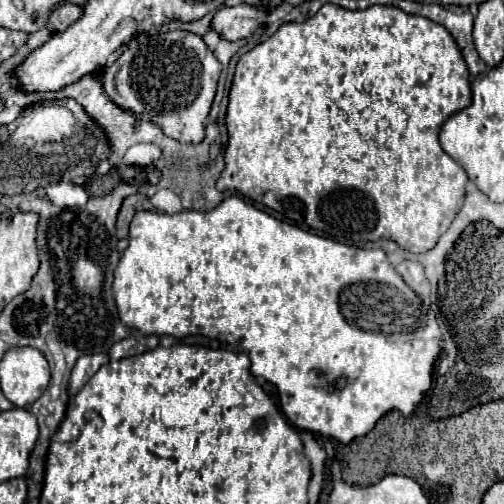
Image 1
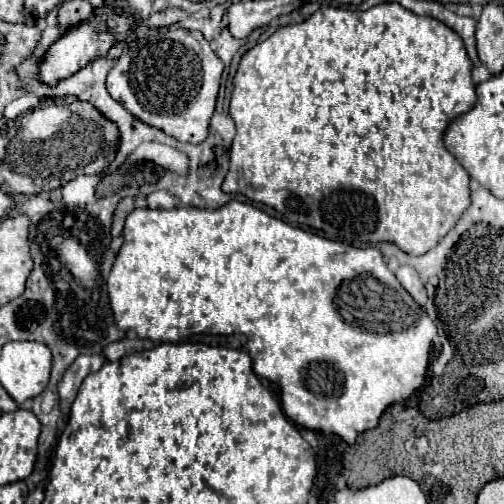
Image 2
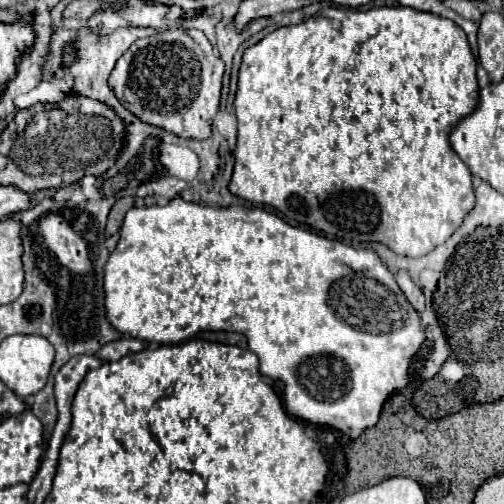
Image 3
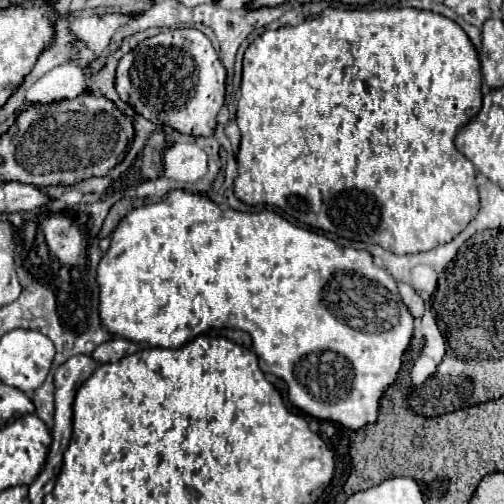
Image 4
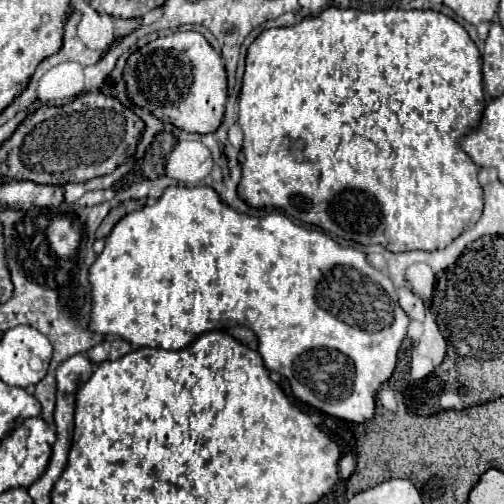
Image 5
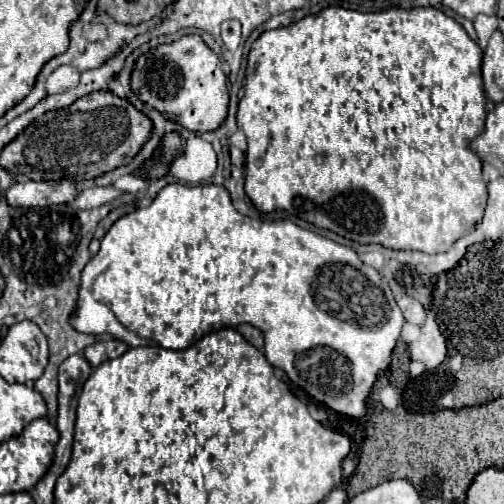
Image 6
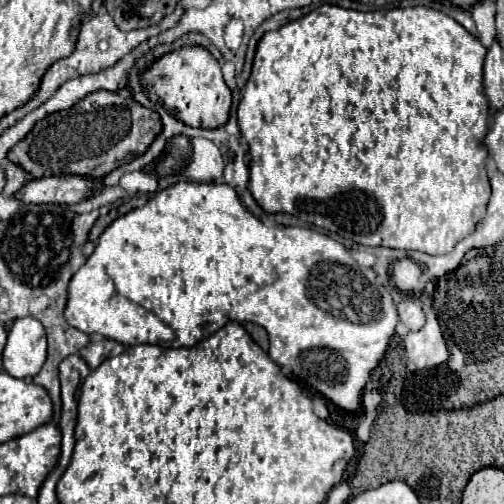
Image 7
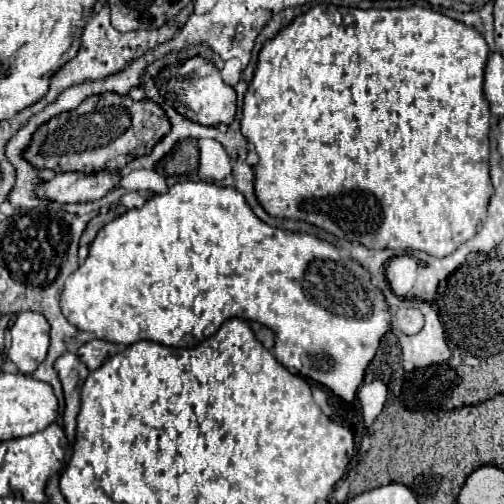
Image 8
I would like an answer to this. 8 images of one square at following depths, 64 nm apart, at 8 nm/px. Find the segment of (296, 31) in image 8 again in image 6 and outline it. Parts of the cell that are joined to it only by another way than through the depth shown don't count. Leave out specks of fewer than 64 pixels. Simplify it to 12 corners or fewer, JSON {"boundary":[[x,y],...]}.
{"boundary":[[436,8],[266,30],[244,190],[360,244],[484,216],[482,48]]}

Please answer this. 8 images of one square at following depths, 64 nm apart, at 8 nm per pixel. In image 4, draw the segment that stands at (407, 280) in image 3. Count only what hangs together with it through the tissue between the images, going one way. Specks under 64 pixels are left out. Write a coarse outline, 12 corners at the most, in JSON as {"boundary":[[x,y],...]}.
{"boundary":[[398,284],[402,302],[414,318],[422,318],[424,300],[414,288]]}

